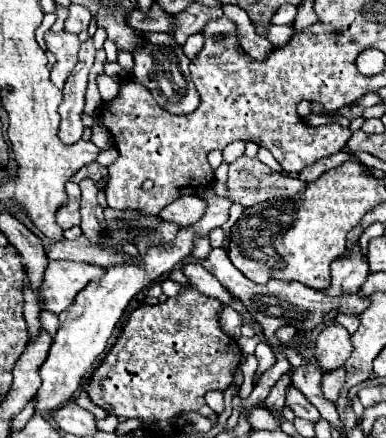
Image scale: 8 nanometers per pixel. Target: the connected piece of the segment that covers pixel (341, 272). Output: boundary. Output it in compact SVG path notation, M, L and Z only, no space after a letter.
M353 244L353 248L347 252L347 256L339 256L331 264L331 286L325 290L327 296L339 296L345 292L355 292L361 288L369 274L367 258L363 256L359 244Z

